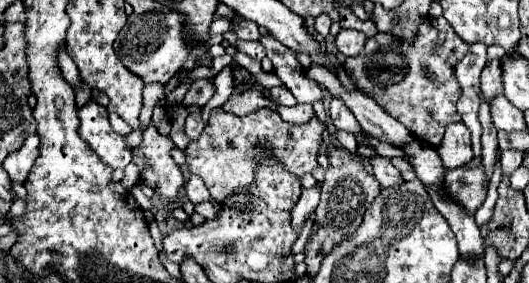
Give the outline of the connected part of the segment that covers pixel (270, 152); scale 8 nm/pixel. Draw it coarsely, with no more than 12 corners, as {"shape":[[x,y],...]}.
{"shape":[[223,107],[185,153],[211,201],[247,193],[267,157],[299,179],[319,167],[325,125],[269,107]]}

